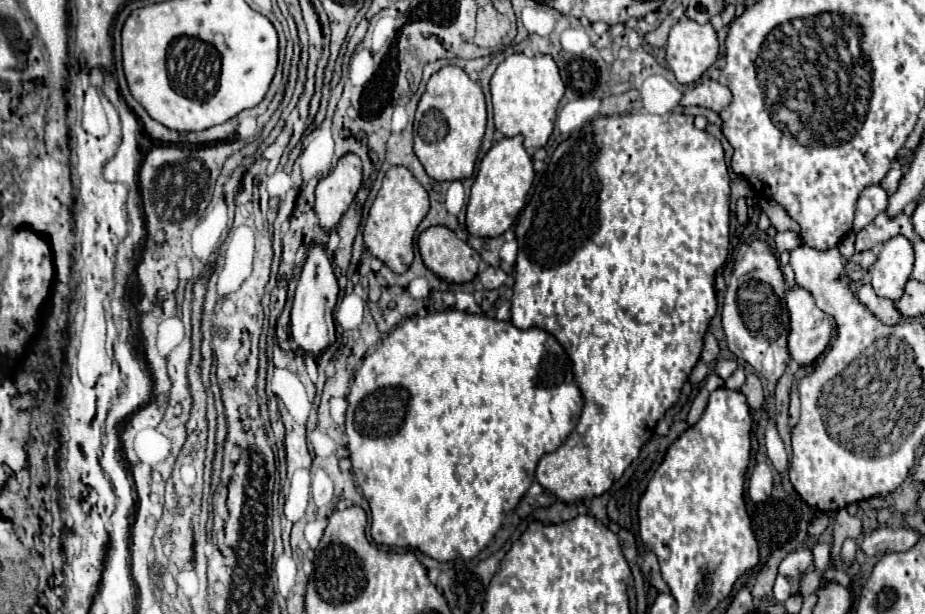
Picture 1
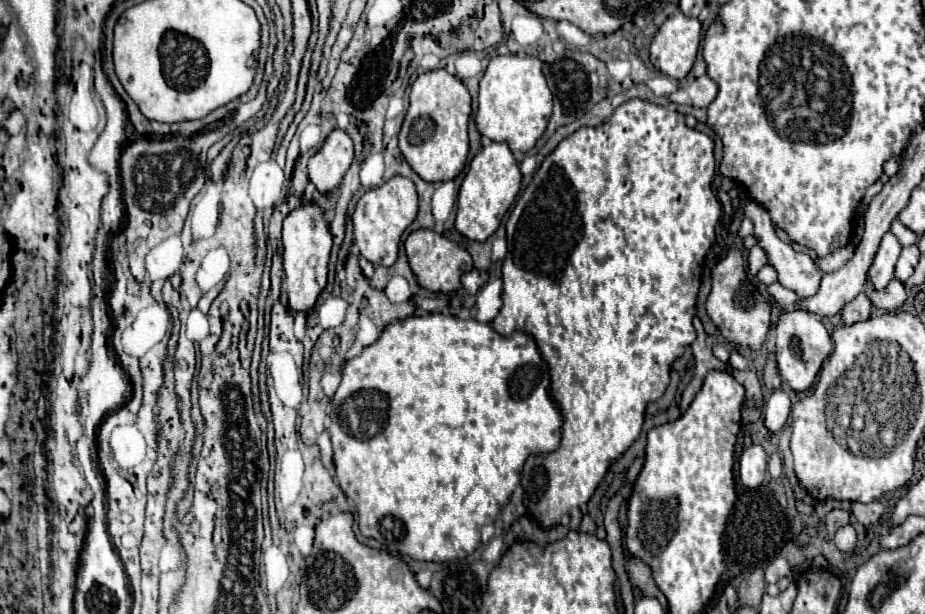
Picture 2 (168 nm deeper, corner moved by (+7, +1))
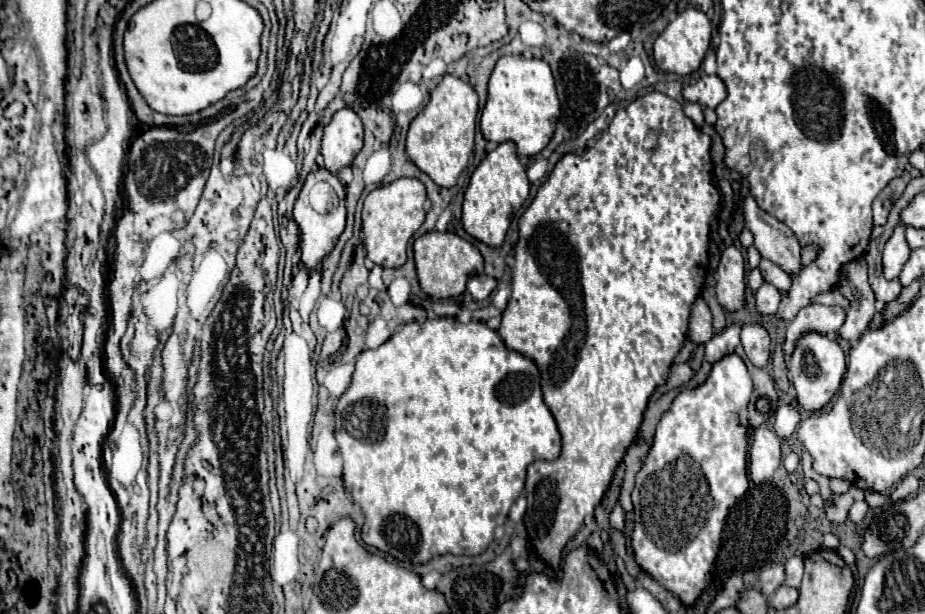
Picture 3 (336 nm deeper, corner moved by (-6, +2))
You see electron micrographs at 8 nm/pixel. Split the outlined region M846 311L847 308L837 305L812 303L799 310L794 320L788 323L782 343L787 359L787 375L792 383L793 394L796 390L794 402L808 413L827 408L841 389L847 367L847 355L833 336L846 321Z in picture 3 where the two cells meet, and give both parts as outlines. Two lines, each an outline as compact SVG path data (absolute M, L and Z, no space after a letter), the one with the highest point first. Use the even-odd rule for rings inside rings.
M816 303L799 310L794 320L788 323L782 343L785 359L791 358L799 337L809 332L816 332L826 337L836 335L846 321L846 311L847 308L840 308L837 305L825 306Z
M809 332L799 337L794 353L787 359L787 375L792 383L793 394L796 390L796 399L793 398L796 405L808 413L827 408L841 389L846 367L847 355L836 338L821 336L816 332Z

